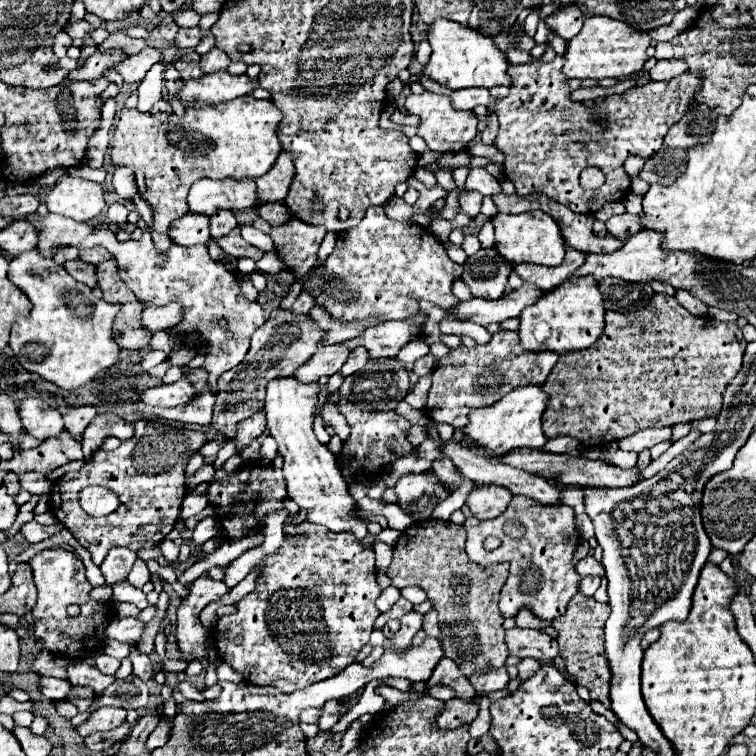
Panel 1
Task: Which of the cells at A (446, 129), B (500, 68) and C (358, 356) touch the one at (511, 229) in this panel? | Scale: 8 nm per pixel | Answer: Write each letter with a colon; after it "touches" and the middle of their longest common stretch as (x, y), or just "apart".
A: apart
B: apart
C: apart

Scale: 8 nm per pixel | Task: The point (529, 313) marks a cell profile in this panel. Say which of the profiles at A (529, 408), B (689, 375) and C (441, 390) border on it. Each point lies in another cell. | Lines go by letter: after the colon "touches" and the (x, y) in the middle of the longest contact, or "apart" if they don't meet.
A: apart
B: touches (592, 343)
C: touches (531, 350)

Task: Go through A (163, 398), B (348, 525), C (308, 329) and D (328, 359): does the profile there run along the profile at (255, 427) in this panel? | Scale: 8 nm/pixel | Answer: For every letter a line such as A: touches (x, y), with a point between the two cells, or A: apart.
A: apart
B: touches (265, 417)
C: touches (244, 419)
D: apart

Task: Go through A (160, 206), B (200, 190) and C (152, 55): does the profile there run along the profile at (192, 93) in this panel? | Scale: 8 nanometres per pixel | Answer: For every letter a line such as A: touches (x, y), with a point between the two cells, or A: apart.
A: touches (232, 99)
B: apart
C: apart

